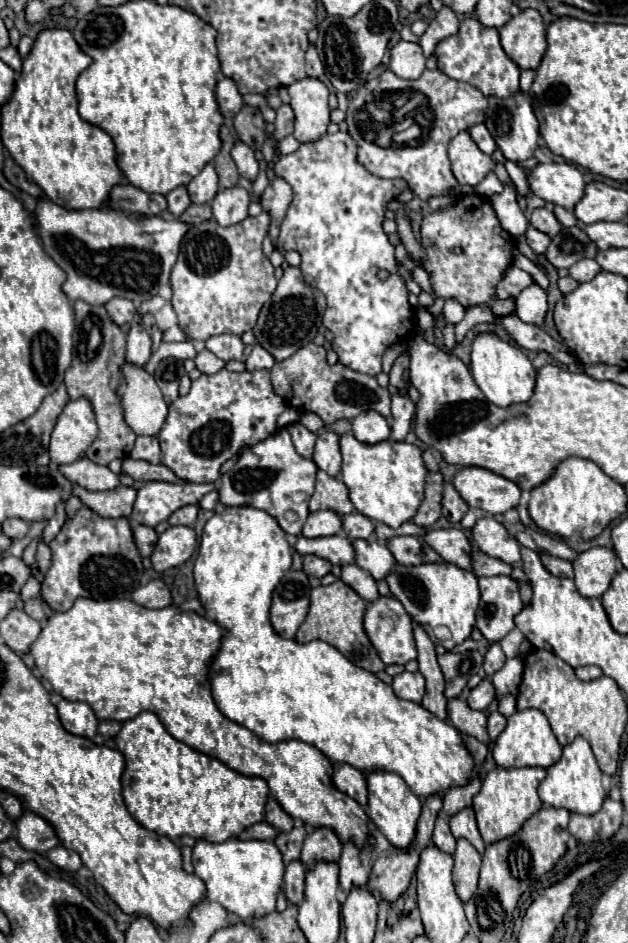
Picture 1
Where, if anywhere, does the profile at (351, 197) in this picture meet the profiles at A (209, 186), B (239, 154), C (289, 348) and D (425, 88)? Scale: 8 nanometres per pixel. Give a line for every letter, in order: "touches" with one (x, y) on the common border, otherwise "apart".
A: apart
B: apart
C: touches (317, 289)
D: touches (367, 169)

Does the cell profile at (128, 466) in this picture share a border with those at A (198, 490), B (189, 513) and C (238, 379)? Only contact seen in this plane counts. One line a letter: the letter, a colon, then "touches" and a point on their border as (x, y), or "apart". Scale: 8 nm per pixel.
A: touches (162, 480)
B: apart
C: touches (172, 471)

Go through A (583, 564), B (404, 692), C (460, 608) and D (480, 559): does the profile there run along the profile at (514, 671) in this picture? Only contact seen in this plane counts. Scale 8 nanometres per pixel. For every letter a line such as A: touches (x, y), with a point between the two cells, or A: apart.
A: apart
B: apart
C: apart
D: apart

